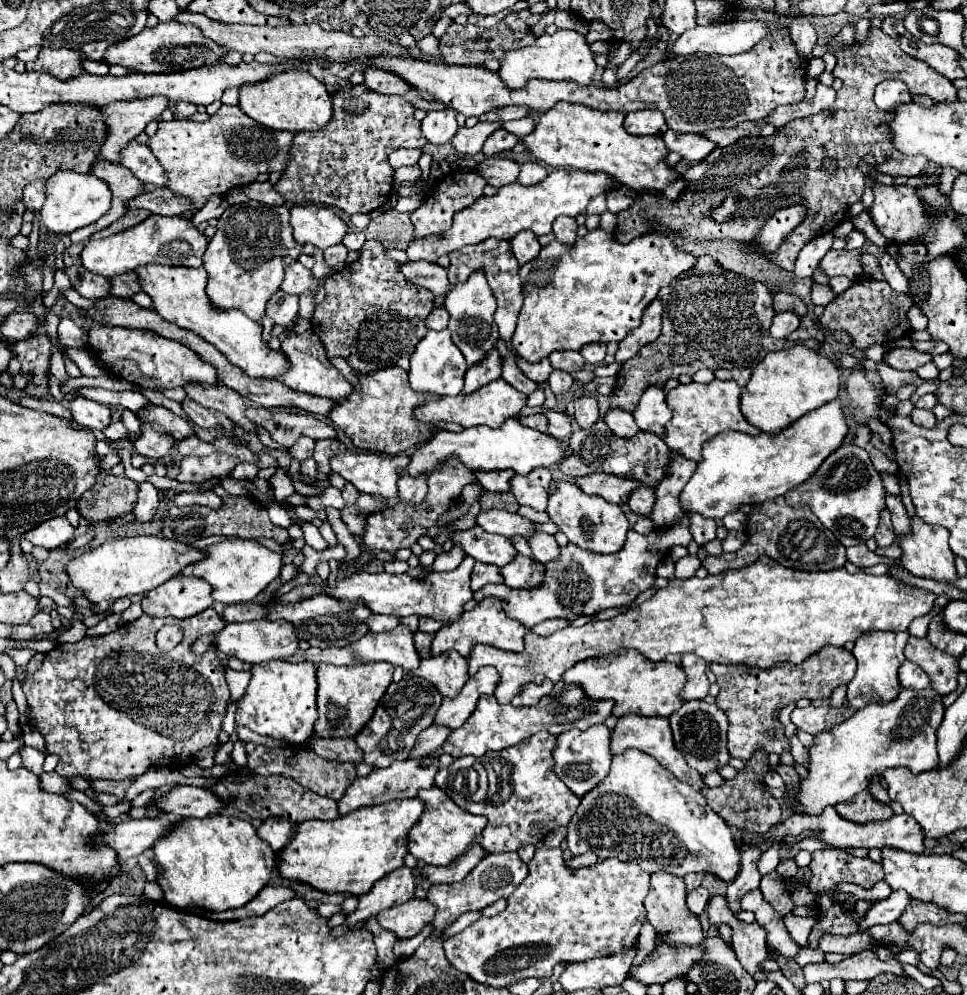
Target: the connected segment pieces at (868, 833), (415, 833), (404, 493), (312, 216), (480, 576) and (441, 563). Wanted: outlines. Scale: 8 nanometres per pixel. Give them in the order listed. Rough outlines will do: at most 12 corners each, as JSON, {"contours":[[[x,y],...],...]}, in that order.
{"contours":[[[828,806],[820,816],[792,814],[764,834],[802,836],[836,848],[924,852],[924,836],[908,814],[854,824]],[[438,786],[418,790],[424,814],[408,852],[446,866],[482,836],[486,818]],[[426,474],[402,476],[398,494],[406,504],[426,496]],[[292,206],[298,244],[338,244],[348,226],[332,208]],[[476,562],[472,590],[486,584],[500,584],[502,576],[496,566]],[[450,550],[450,554],[438,554],[432,570],[454,570],[466,554],[462,550]]]}

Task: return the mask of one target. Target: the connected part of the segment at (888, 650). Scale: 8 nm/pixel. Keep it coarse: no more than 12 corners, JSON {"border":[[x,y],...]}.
{"border":[[868,632],[854,644],[848,706],[898,696],[908,632]]}

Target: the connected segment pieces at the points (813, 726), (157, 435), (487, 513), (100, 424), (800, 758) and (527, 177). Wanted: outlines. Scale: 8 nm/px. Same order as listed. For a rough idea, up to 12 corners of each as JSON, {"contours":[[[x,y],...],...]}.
{"contours":[[[794,708],[790,720],[812,736],[826,728],[822,708]],[[142,424],[136,438],[138,454],[164,458],[176,440]],[[480,510],[476,524],[506,538],[534,534],[530,520],[504,510]],[[74,398],[74,422],[104,430],[112,422],[110,406]],[[796,736],[791,738],[791,755],[808,766],[808,749]],[[526,162],[520,168],[518,182],[524,186],[542,182],[548,168]]]}

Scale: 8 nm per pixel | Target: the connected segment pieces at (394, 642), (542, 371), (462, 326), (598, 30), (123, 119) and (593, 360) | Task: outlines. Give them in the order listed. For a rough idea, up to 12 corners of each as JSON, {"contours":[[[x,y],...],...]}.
{"contours":[[[398,624],[368,632],[354,646],[296,650],[290,662],[354,664],[386,660],[410,672],[420,656],[414,634]],[[516,358],[516,366],[536,384],[546,382],[552,366],[546,358],[534,364]],[[484,270],[446,294],[452,342],[472,366],[498,340]],[[592,22],[586,34],[588,44],[610,40],[610,30],[602,22]],[[166,98],[112,102],[102,108],[106,140],[100,158],[118,150],[168,106]],[[602,342],[582,346],[580,354],[590,364],[600,364],[606,356]]]}

